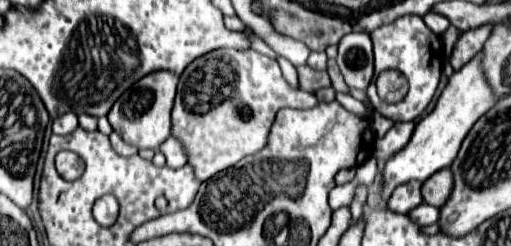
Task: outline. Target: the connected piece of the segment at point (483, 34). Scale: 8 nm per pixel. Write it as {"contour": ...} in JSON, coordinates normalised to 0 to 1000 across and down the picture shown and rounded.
{"contour":[[[963,93],[955,102],[943,102],[943,110],[932,110],[932,118],[920,118],[920,126],[908,126],[888,191],[888,215],[881,232],[881,256],[888,272],[888,289],[896,289],[904,264],[912,264],[935,207],[939,191],[947,191],[951,159],[959,150],[963,134]]]}

